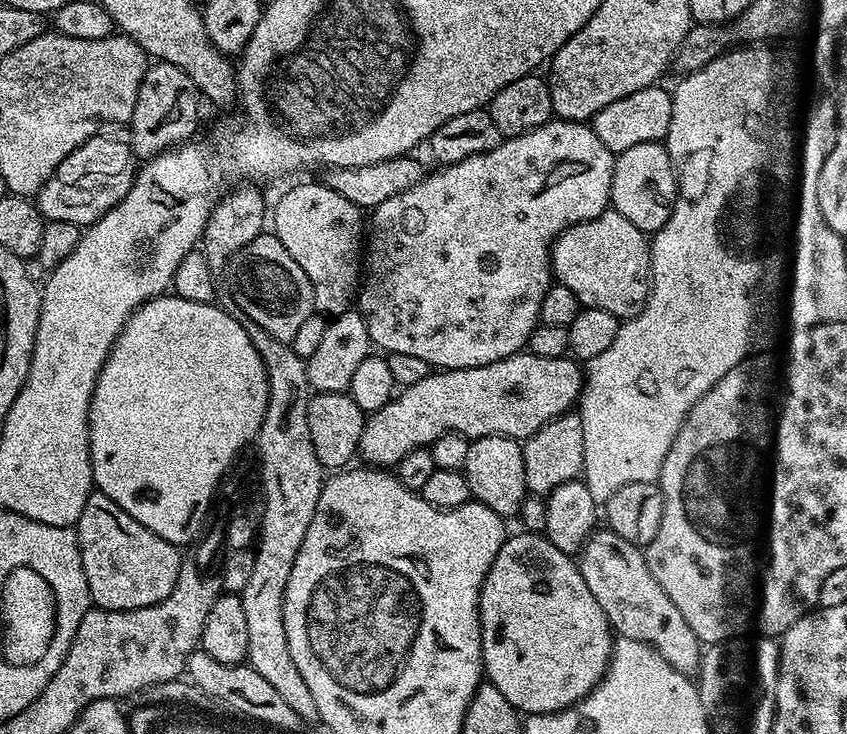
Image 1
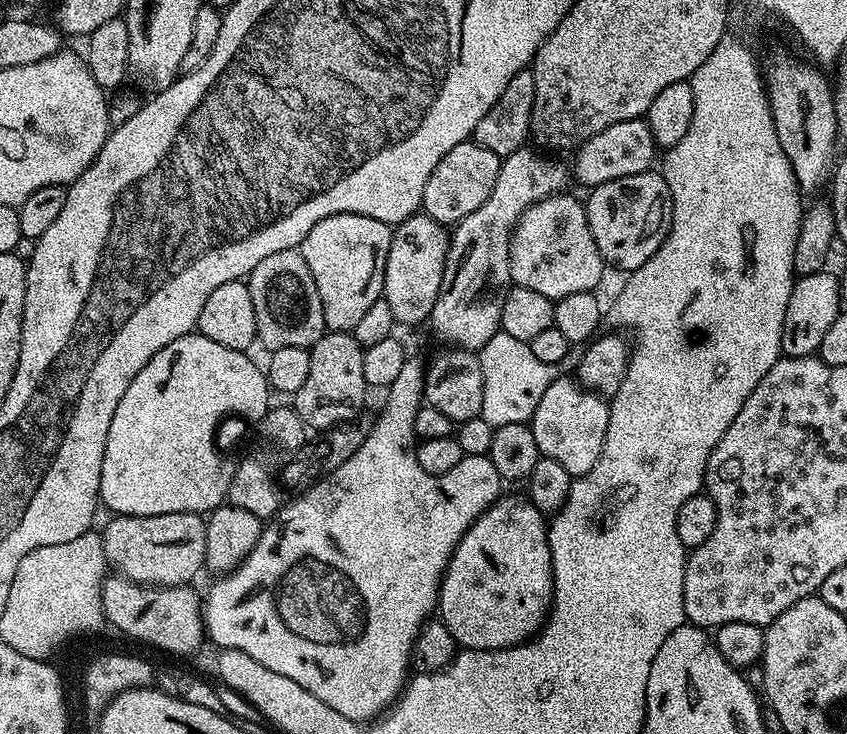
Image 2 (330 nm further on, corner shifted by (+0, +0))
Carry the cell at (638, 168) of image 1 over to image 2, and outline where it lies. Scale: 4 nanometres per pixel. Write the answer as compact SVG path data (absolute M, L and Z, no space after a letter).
M649 170L642 174L626 174L626 178L614 178L605 184L591 189L587 193L586 207L588 221L590 222L590 234L594 234L594 242L602 254L605 265L621 268L624 274L630 274L638 270L656 253L658 246L668 237L668 231L672 225L672 199L670 198L670 186L666 186L663 175L659 171Z

